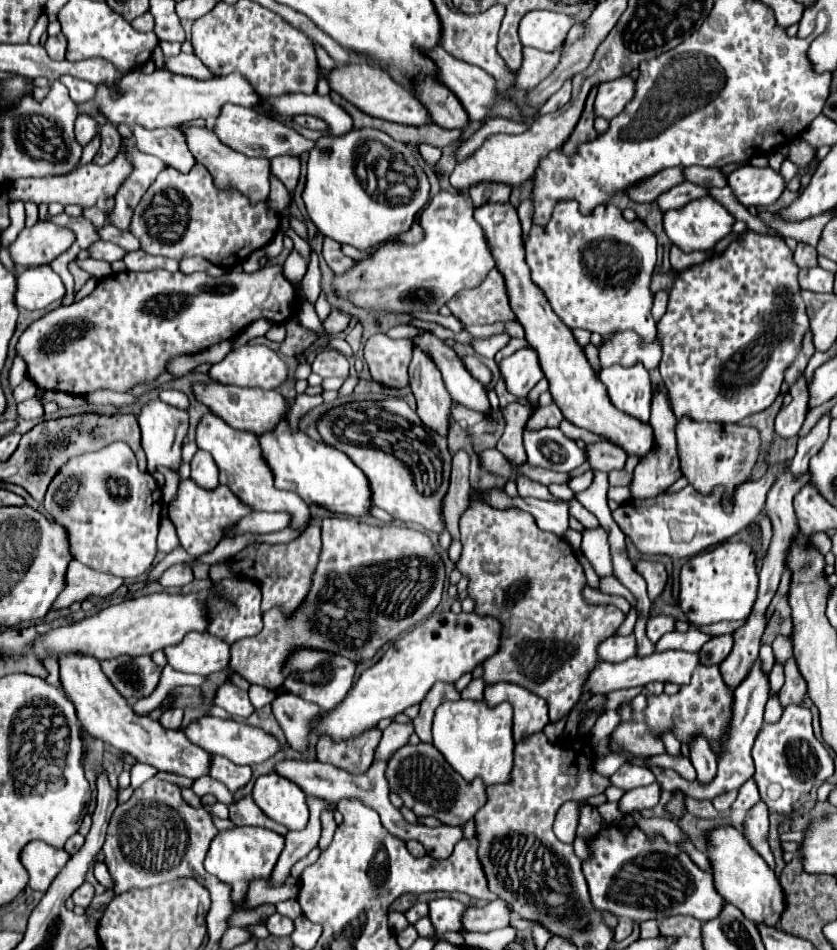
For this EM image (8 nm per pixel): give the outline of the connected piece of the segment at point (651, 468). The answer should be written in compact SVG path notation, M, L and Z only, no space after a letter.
M658 393L652 399L652 415L650 415L650 425L654 429L654 437L656 437L656 449L646 455L634 469L634 477L630 483L630 493L632 499L650 499L654 495L660 495L662 491L666 491L674 481L678 481L682 477L680 471L680 463L678 463L678 453L676 453L676 435L674 435L674 425L676 425L676 417L672 413L672 409L668 407L668 401L662 393Z

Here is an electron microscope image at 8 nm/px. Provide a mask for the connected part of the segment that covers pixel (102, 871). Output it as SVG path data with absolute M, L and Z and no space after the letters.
M96 863L94 865L94 877L98 879L98 883L102 883L106 889L112 889L112 883L110 883L110 875L106 871L106 865L104 863Z

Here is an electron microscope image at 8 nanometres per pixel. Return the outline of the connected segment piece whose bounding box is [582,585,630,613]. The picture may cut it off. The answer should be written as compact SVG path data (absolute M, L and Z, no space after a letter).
M586 585L586 587L582 589L582 597L584 597L586 603L591 605L616 605L616 607L622 609L624 613L628 613L628 609L630 609L630 603L628 603L624 597L620 597L620 595L606 595L606 593L602 593L602 591L590 587L590 585Z

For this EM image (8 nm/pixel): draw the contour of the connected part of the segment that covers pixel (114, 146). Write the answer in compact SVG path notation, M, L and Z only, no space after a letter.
M112 123L100 125L100 149L94 157L94 163L106 165L118 153L118 147L120 147L120 135L118 135L116 127Z

